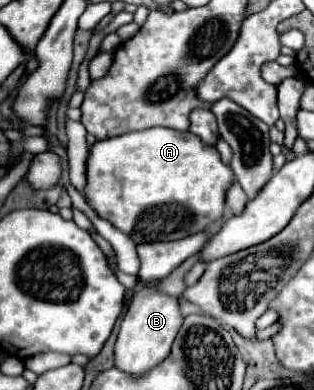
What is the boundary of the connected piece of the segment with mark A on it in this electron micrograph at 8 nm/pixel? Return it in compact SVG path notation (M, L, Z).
M152 127L96 141L90 147L90 155L86 161L86 185L82 189L82 195L86 197L88 205L96 211L98 217L110 221L116 229L120 229L122 233L132 237L136 245L140 245L160 239L182 239L206 229L212 221L220 219L224 211L224 195L232 179L232 169L220 161L218 151L214 147L202 145L202 141L194 133Z

